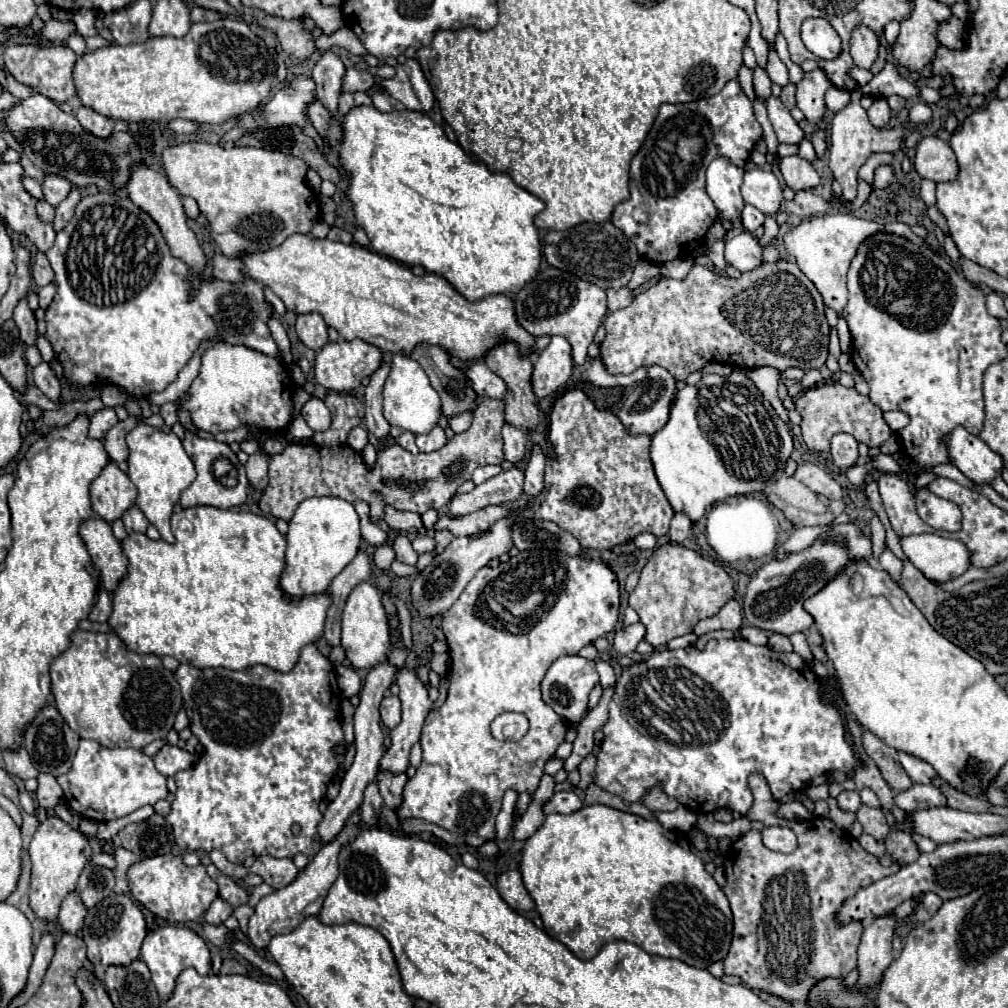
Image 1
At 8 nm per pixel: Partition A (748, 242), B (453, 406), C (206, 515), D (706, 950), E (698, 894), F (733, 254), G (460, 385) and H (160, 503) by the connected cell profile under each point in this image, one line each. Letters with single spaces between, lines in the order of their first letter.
A F
B G
C
D E
H

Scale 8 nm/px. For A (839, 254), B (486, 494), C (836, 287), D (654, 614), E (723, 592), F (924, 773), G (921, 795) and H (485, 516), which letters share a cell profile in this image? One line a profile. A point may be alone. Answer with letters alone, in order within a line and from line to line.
A C
B
D E
F
G
H

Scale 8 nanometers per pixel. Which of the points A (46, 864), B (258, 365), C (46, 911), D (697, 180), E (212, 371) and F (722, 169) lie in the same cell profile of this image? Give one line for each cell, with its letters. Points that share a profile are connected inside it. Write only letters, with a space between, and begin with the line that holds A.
A C
B E
D
F

